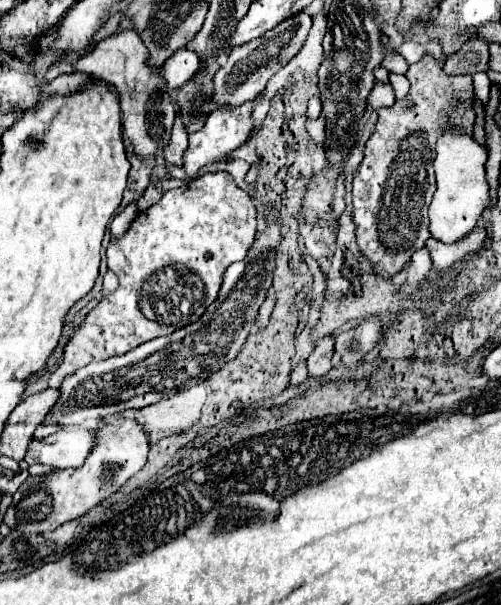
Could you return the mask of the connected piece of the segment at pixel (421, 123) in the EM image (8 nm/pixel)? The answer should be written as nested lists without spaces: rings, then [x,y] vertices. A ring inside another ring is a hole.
[[[424,56],[420,62],[412,64],[406,72],[410,80],[410,92],[404,100],[398,100],[392,108],[378,110],[376,132],[368,138],[364,160],[354,176],[352,184],[352,202],[354,202],[354,224],[356,224],[356,244],[362,256],[372,264],[372,270],[378,276],[392,278],[408,264],[408,256],[424,246],[430,238],[428,230],[428,206],[434,194],[434,158],[436,158],[436,140],[450,126],[458,128],[464,134],[474,134],[476,112],[472,110],[474,86],[472,76],[448,76],[442,66],[436,64],[432,56]],[[414,102],[414,108],[408,110],[406,104]]]

